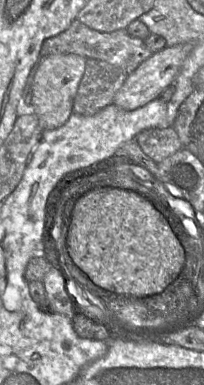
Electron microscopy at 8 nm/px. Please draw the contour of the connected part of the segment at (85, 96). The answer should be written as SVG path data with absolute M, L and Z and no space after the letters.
M87 59L73 103L73 112L92 116L113 104L114 97L128 74L117 66L98 59Z

